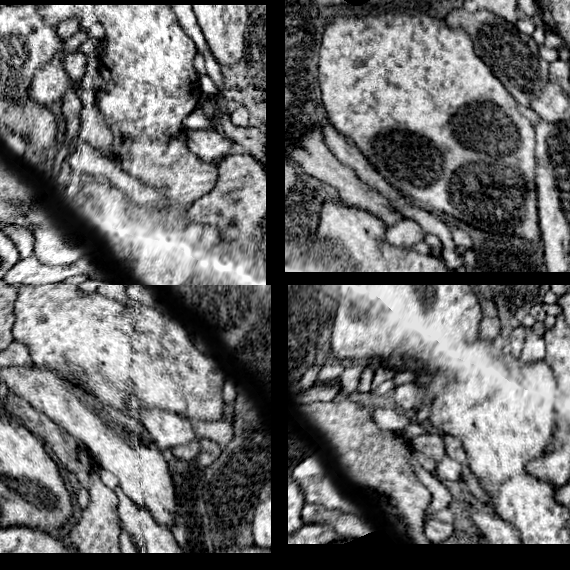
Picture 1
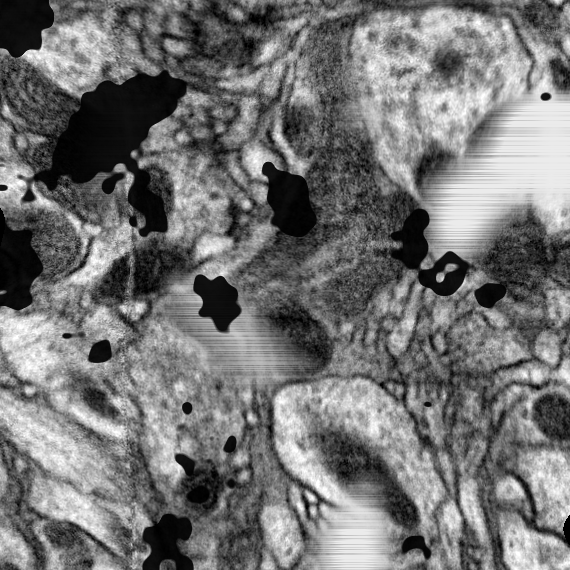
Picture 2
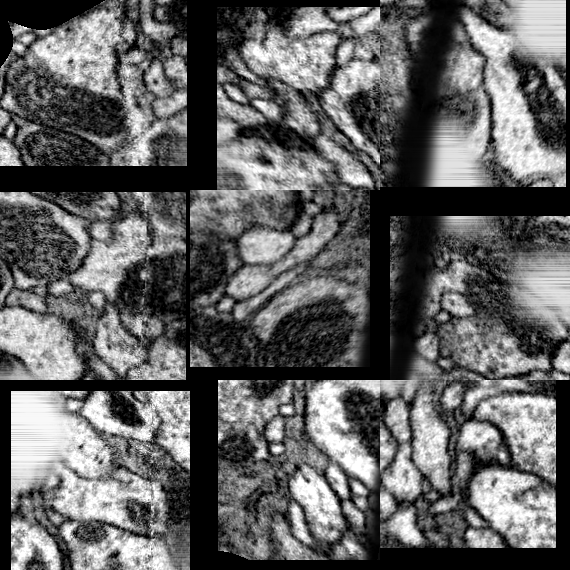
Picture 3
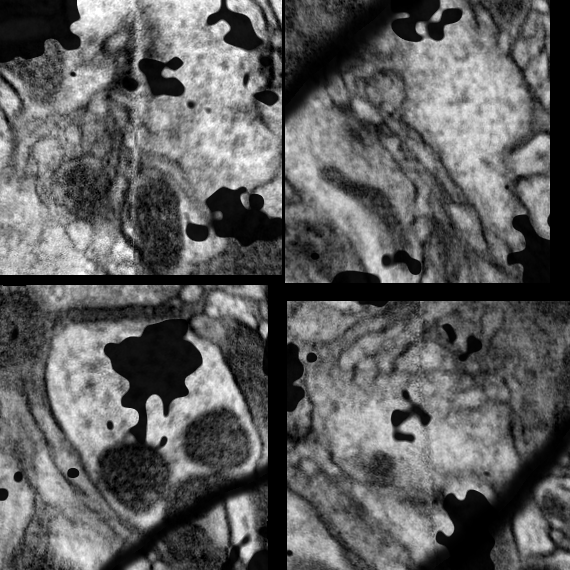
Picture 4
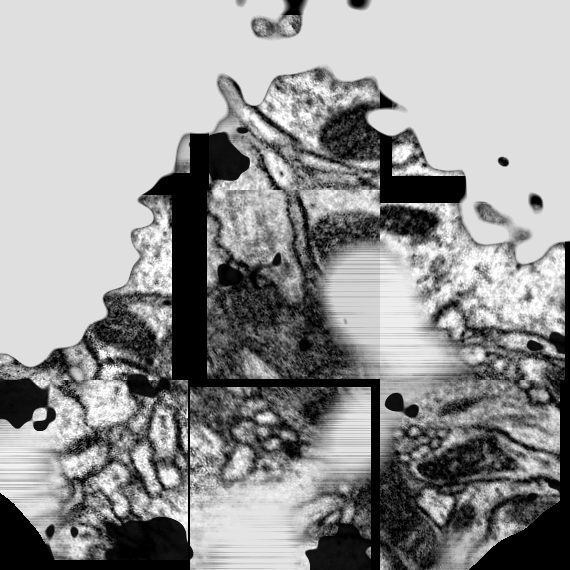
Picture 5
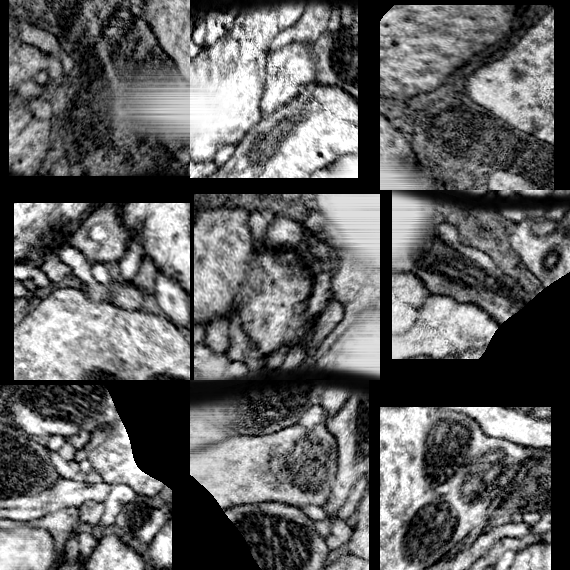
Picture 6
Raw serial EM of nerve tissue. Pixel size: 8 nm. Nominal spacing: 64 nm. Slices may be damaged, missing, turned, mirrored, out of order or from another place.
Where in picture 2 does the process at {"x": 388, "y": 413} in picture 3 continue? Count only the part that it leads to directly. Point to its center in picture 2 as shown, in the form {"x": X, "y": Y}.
{"x": 447, "y": 463}

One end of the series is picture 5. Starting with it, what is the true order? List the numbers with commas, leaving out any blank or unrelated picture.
5, 4, 1, 6, 2, 3

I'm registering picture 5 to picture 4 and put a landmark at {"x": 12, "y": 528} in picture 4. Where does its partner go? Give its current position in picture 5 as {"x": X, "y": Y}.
{"x": 276, "y": 222}

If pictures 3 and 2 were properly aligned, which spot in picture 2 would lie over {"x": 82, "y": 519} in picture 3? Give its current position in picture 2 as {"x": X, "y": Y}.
{"x": 51, "y": 517}

